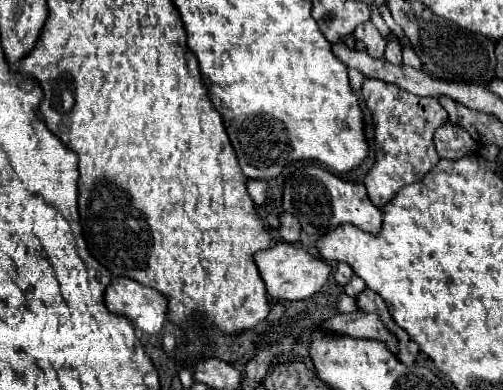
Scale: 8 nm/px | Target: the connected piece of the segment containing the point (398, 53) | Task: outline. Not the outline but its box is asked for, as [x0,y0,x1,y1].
[384,33,402,65]

